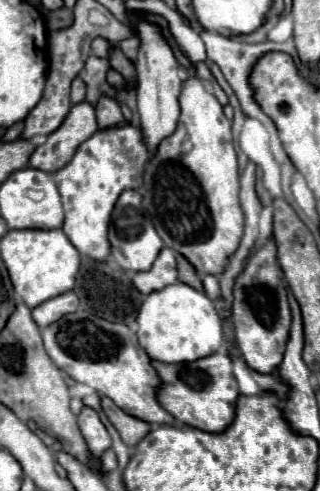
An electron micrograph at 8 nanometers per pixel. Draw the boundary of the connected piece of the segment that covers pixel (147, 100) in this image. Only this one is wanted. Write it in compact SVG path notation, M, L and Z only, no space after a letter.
M133 11L137 17L135 29L137 37L141 41L137 61L135 61L135 71L137 71L137 107L141 115L141 129L143 129L143 139L149 151L155 151L159 141L165 139L173 129L177 127L177 117L179 117L179 105L177 97L181 91L181 77L179 77L179 65L173 55L171 45L167 43L161 27L157 23L145 21L145 17L137 11Z

